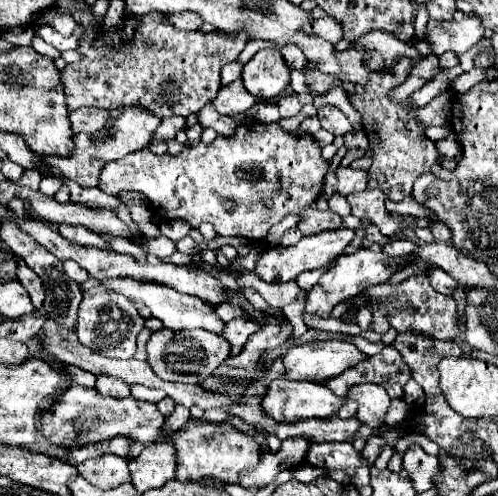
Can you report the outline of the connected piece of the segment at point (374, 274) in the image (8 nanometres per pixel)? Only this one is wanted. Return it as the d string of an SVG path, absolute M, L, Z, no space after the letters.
M361 248L357 250L355 254L351 256L339 256L337 258L337 264L325 272L321 276L321 280L309 290L307 294L307 306L305 306L305 314L315 314L319 318L329 318L331 316L331 310L345 298L351 298L355 294L359 294L361 290L373 286L373 284L381 284L381 282L387 282L399 268L397 266L387 266L385 264L387 256L379 250L379 252L371 252L367 248Z

